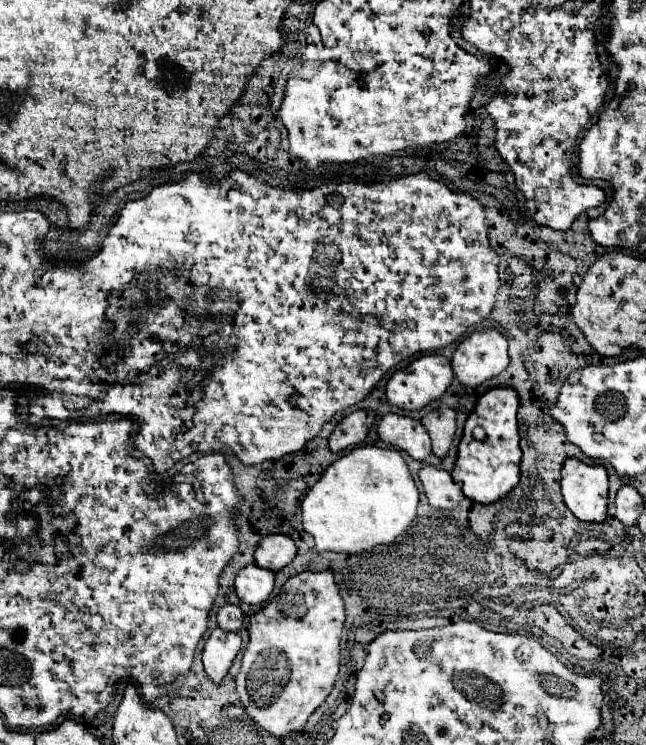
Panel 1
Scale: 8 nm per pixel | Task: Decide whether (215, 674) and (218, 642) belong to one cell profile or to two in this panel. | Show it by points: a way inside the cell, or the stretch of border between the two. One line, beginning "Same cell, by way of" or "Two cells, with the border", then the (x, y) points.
Same cell, by way of (218, 659)

